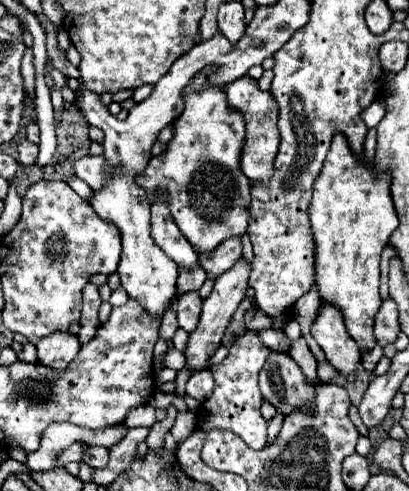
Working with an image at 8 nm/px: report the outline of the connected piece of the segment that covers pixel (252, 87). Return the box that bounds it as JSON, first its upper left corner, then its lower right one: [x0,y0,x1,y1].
[225,77,279,181]

